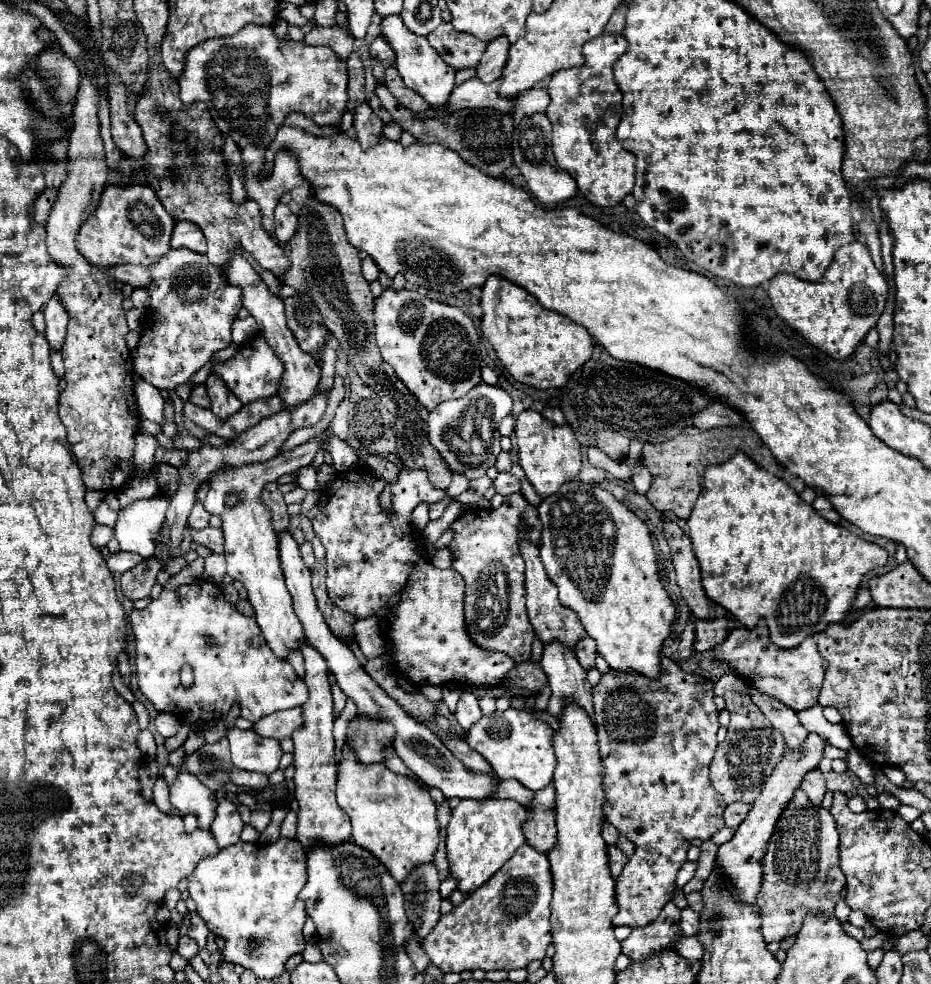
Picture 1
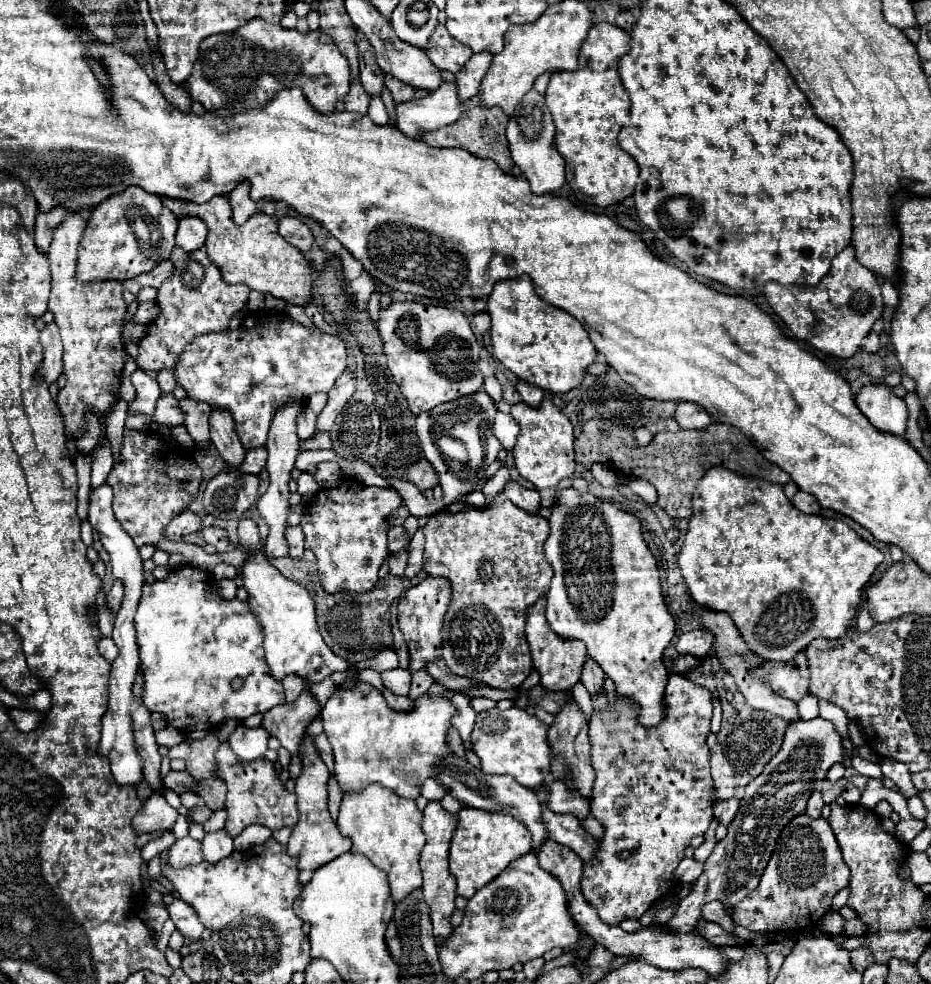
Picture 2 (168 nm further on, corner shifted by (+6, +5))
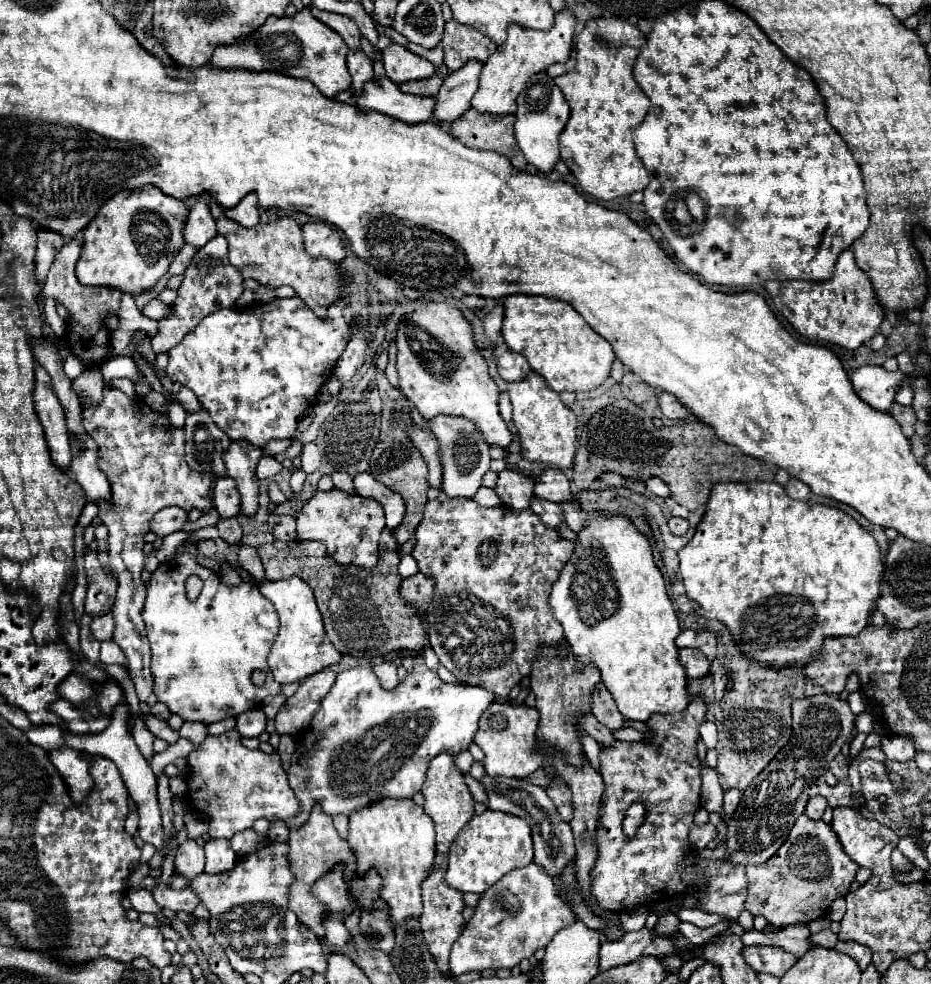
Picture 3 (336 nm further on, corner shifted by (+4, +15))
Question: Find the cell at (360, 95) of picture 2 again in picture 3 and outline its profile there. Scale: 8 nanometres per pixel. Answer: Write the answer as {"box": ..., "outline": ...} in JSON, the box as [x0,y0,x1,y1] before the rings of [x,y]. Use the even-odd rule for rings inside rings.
{"box":[347,51,373,95],"outline":[[[349,51],[347,67],[353,79],[351,89],[355,95],[359,95],[363,91],[363,85],[373,79],[373,61],[363,51]]]}

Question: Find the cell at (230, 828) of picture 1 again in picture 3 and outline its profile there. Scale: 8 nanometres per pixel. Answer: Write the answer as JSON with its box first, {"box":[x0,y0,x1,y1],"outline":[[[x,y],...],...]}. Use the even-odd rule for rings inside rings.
{"box":[205,839,235,873],"outline":[[[209,839],[205,843],[205,871],[207,873],[221,873],[235,865],[235,851],[231,849],[231,841],[227,839]]]}

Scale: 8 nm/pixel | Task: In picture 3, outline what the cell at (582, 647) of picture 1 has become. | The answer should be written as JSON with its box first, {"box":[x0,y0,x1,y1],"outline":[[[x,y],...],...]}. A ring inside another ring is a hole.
{"box":[591,683,623,729],"outline":[[[599,683],[599,689],[595,689],[595,701],[591,701],[591,711],[597,717],[599,723],[603,723],[609,729],[619,729],[623,715],[619,713],[611,693],[607,693],[607,687]]]}

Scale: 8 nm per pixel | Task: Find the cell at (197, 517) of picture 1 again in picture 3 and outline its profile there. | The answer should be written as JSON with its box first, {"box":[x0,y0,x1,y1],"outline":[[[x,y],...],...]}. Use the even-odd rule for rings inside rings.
{"box":[151,507,187,537],"outline":[[[167,507],[167,509],[161,509],[159,513],[155,513],[155,517],[151,521],[151,531],[157,533],[159,537],[165,537],[175,531],[181,531],[185,527],[185,523],[187,523],[187,511]]]}

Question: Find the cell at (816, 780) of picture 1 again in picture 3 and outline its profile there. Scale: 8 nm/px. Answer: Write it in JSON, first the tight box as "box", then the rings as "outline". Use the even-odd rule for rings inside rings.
{"box":[805,795,827,819],"outline":[[[815,795],[809,799],[809,803],[805,807],[805,815],[811,819],[821,819],[825,807],[827,807],[827,799],[823,795]]]}

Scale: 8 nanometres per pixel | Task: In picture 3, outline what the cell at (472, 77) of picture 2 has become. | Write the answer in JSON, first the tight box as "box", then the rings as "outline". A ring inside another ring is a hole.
{"box":[435,61,483,123],"outline":[[[469,61],[461,69],[453,71],[449,77],[445,77],[439,93],[437,93],[437,105],[435,105],[435,117],[443,123],[451,123],[457,117],[461,117],[469,105],[471,97],[477,91],[477,77],[481,73],[483,63],[481,61]]]}

